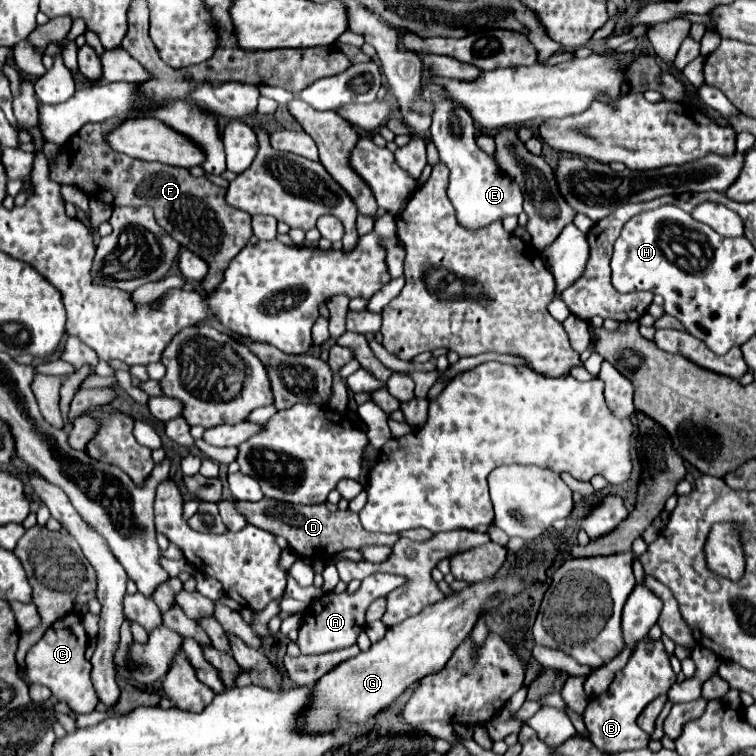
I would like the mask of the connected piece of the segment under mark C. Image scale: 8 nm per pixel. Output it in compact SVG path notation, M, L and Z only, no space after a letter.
M70 613L68 617L62 617L52 627L48 627L42 639L26 655L30 681L46 685L58 701L64 701L72 709L72 713L92 713L98 705L98 695L90 681L90 661L84 657L86 645L88 635L82 627L80 615Z

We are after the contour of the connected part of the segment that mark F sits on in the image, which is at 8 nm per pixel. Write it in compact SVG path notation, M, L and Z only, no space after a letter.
M108 119L94 125L84 125L76 137L74 145L68 139L54 161L48 163L50 179L60 185L88 187L88 181L96 183L96 199L110 207L140 207L150 205L154 209L154 217L158 225L170 233L182 247L194 251L204 261L208 261L210 271L200 283L204 291L212 291L226 271L228 263L244 249L252 237L250 215L226 203L226 189L214 185L206 177L192 177L188 169L170 167L164 163L148 163L140 159L132 159L122 155L110 147L106 141L106 133L118 127L124 119Z

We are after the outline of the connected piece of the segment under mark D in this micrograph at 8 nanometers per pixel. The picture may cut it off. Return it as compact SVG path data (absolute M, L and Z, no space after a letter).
M260 499L256 503L250 501L238 501L238 509L240 513L244 513L246 521L252 523L254 527L260 527L264 531L270 531L274 535L282 535L288 539L290 547L294 553L298 553L300 557L310 557L310 559L318 559L320 551L326 555L336 555L338 551L344 549L358 549L362 545L392 545L394 543L394 535L384 537L378 533L368 533L358 519L358 513L346 509L346 511L328 511L324 503L320 505L294 505L294 503L286 503L286 501L278 501L278 499Z

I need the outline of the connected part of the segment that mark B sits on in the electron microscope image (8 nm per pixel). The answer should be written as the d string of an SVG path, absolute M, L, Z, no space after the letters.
M644 637L640 645L636 647L634 655L630 657L628 665L616 673L610 687L596 697L598 705L588 705L584 711L584 721L590 731L592 743L602 749L604 753L616 753L626 749L640 749L646 747L650 737L636 725L636 717L640 711L658 695L666 693L670 685L676 681L676 673L670 667L668 653L662 645L662 641L654 641L650 637Z

